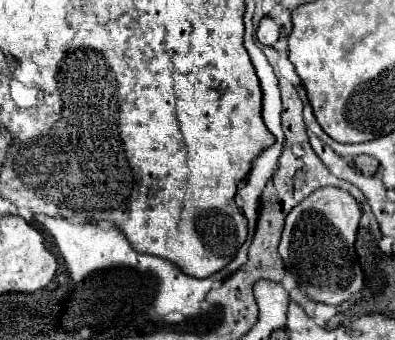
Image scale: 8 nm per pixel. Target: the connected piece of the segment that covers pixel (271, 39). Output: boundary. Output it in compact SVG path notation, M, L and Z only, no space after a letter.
M264 17L258 27L258 41L262 45L274 45L280 37L280 25L272 17Z

